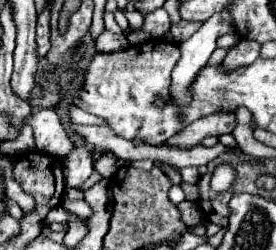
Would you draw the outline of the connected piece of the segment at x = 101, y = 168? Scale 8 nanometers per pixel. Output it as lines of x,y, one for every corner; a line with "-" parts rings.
107,153
107,155
103,155
99,161
96,161
94,164
94,170
99,171
105,179
111,179
113,175
115,175
115,157
111,155
111,153

